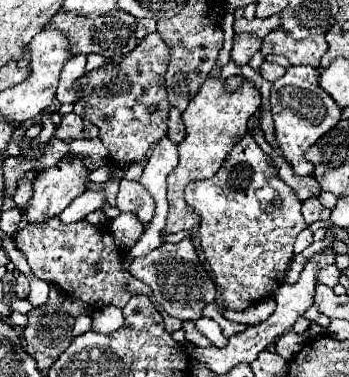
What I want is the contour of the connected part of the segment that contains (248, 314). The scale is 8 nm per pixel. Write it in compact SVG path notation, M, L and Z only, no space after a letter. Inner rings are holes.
M271 300L271 302L259 302L259 306L255 304L251 308L243 310L243 312L225 310L223 316L227 320L231 320L231 322L239 322L239 324L245 324L245 326L255 326L255 324L267 320L273 314L273 310L275 310L275 300Z

